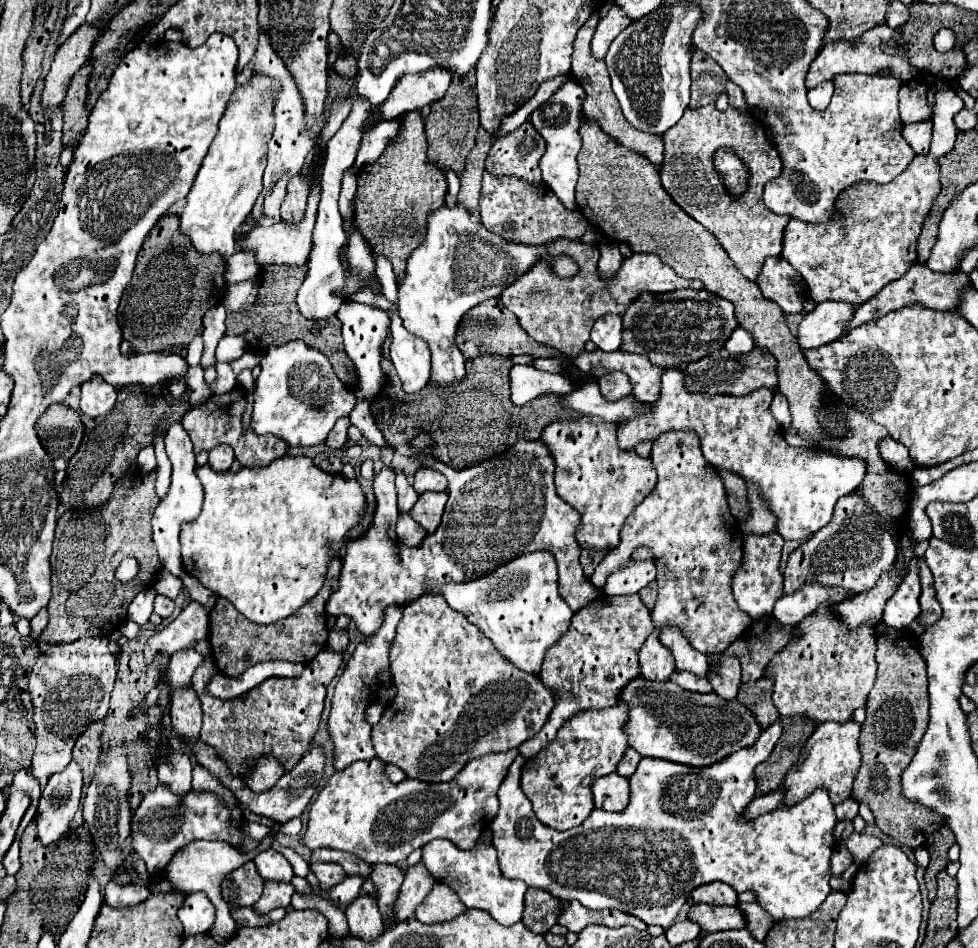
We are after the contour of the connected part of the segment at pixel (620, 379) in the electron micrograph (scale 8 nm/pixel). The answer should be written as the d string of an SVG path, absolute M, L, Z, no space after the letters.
M608 373L602 379L598 379L598 385L600 385L600 393L606 401L618 401L632 393L632 387L624 373Z

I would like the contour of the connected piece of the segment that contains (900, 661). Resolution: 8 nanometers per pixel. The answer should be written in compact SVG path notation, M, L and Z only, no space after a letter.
M880 621L876 625L876 635L878 677L866 703L866 721L860 733L862 767L856 775L852 799L858 803L868 803L876 817L876 825L884 835L892 837L894 843L916 849L922 847L928 835L944 823L940 815L934 815L916 803L908 803L900 795L900 775L912 761L912 755L916 753L928 725L926 663L918 651L918 635L914 631L898 631Z

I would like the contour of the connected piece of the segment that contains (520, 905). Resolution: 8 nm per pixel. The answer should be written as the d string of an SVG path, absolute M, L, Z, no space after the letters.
M434 839L422 847L422 861L440 883L458 891L458 897L466 907L488 911L500 925L520 921L524 911L524 893L528 887L516 879L504 879L492 845L476 845L464 851L446 839Z

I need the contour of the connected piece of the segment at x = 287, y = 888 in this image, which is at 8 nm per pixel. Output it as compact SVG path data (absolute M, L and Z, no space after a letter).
M266 881L264 893L258 899L258 903L254 905L254 911L258 915L268 915L276 907L288 907L292 895L294 895L294 885L290 885L290 883L282 885L282 883L268 883Z

